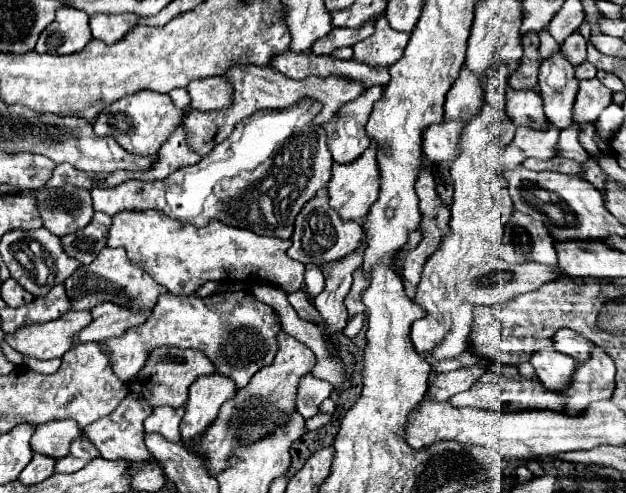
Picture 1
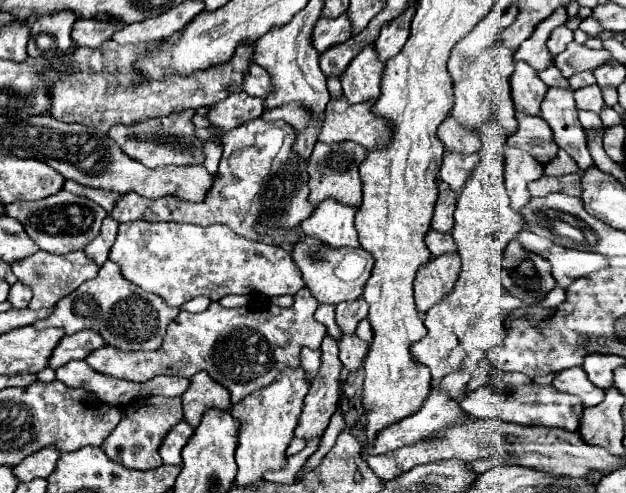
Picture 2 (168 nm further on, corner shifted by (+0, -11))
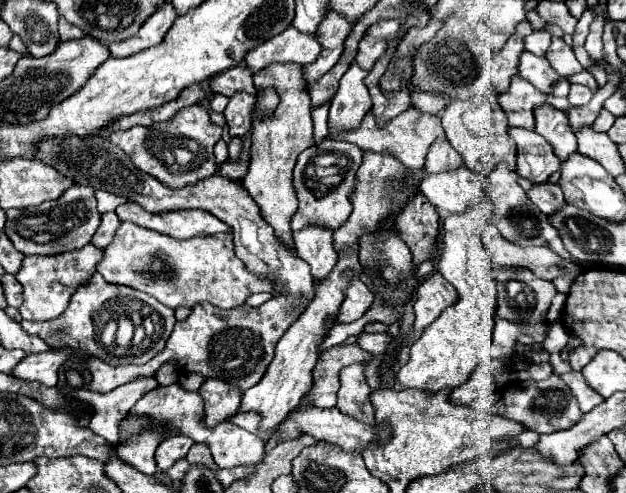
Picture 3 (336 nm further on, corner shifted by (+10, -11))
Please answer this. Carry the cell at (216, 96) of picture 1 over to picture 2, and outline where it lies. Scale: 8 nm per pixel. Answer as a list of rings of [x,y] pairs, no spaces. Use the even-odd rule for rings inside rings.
[[[246,92],[232,94],[226,100],[222,100],[220,104],[216,104],[210,110],[208,118],[212,120],[212,124],[216,124],[224,130],[234,130],[234,128],[238,128],[238,124],[242,126],[254,118],[260,118],[262,110],[264,110],[262,102],[264,102],[262,98],[248,96]]]

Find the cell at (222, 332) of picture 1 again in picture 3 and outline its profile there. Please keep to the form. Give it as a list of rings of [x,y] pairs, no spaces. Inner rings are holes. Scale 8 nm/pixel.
[[[294,294],[294,296],[274,296],[268,302],[252,308],[252,306],[238,306],[230,310],[216,308],[212,304],[198,304],[192,308],[190,316],[178,324],[174,324],[174,332],[166,340],[162,352],[158,352],[152,360],[142,366],[112,366],[100,358],[88,358],[86,366],[92,374],[92,382],[88,388],[92,392],[110,392],[116,386],[132,382],[140,376],[154,376],[164,364],[174,362],[178,372],[190,374],[196,372],[206,378],[226,380],[242,390],[248,390],[256,382],[262,380],[268,364],[274,358],[274,346],[286,328],[304,312],[310,298]]]

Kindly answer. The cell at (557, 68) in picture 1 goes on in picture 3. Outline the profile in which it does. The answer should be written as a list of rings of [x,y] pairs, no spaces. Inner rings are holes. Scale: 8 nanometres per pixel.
[[[542,104],[534,110],[536,126],[534,130],[542,134],[554,148],[554,154],[564,162],[570,154],[578,152],[578,142],[574,132],[570,130],[568,116],[560,110],[556,110],[550,104]]]

